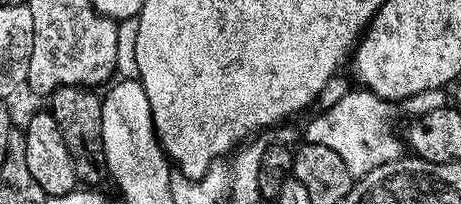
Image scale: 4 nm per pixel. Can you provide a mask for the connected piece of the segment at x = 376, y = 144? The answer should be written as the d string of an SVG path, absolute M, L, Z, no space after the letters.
M351 88L334 107L314 113L315 117L306 125L305 144L336 151L355 179L368 175L368 171L376 171L376 167L384 167L384 163L399 161L404 155L404 141L399 134L398 137L394 134L390 109L391 102L383 101L369 89Z

